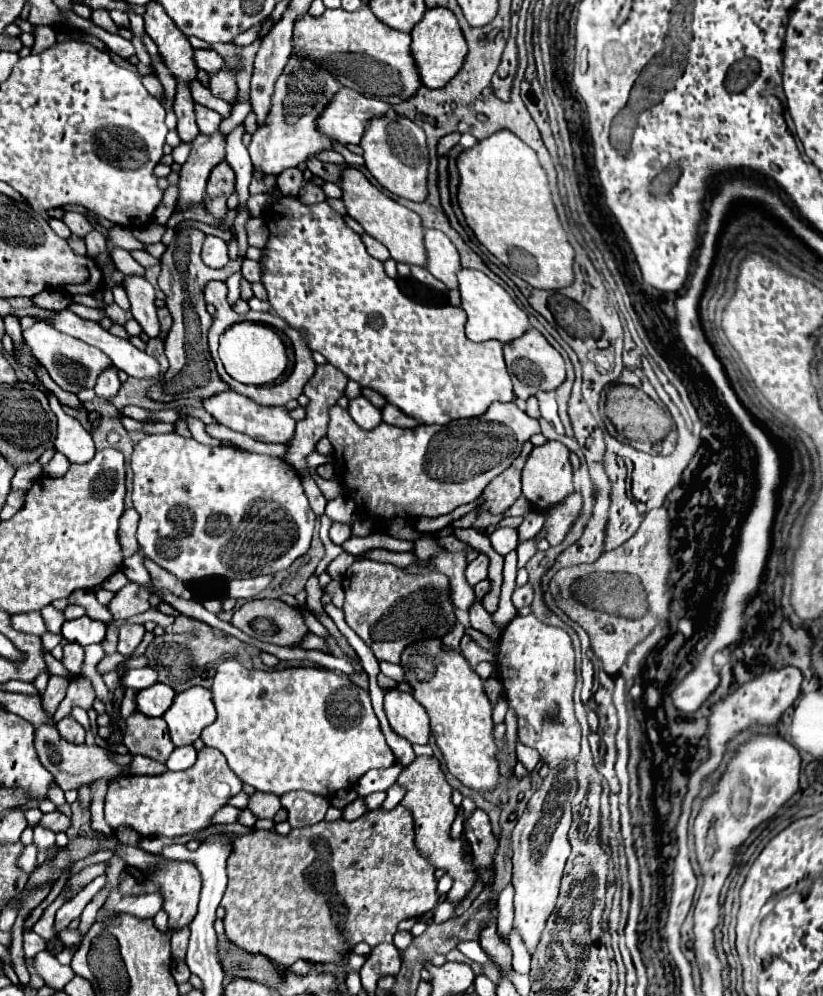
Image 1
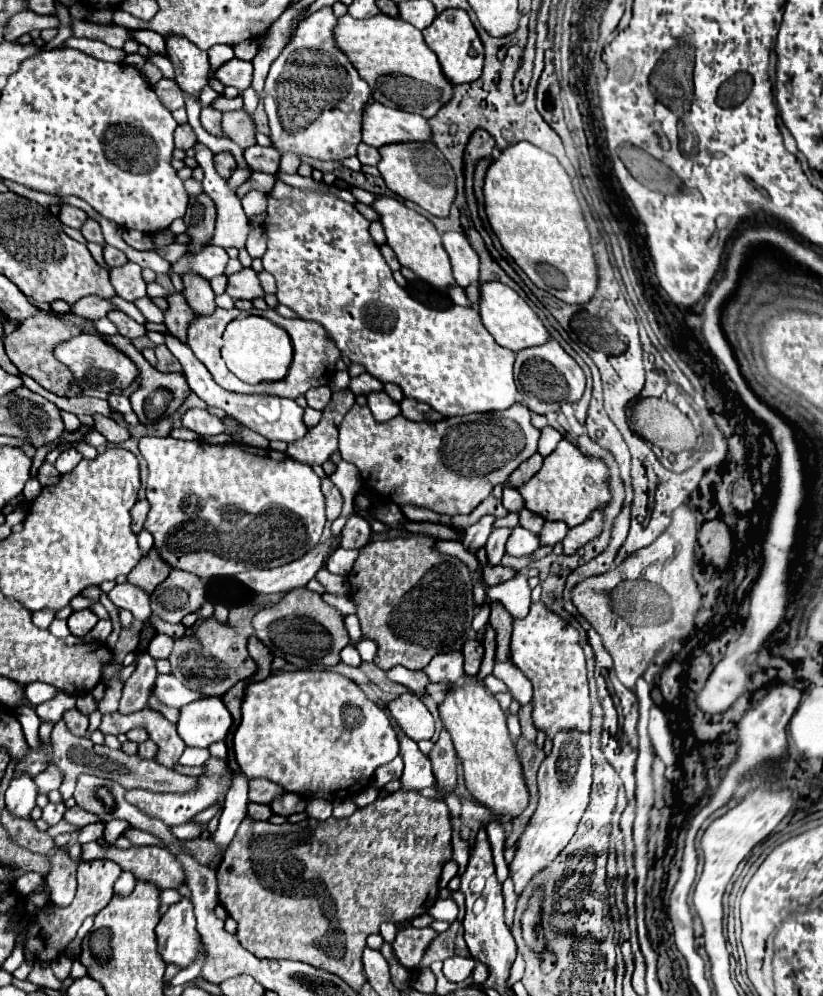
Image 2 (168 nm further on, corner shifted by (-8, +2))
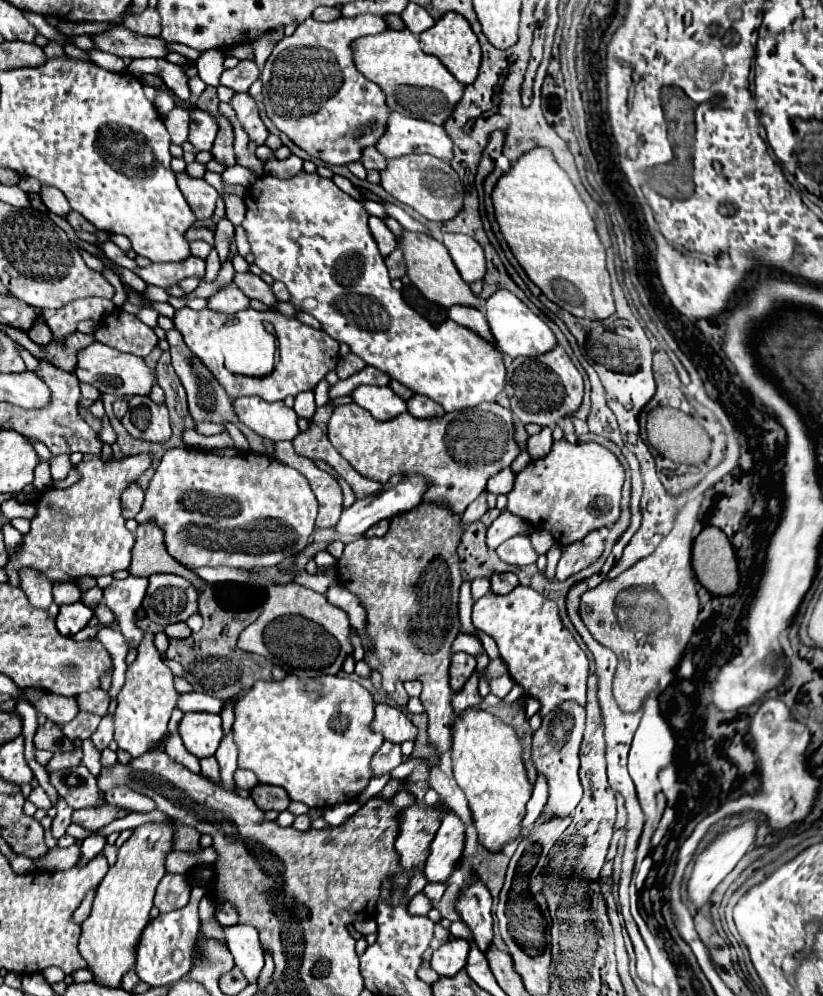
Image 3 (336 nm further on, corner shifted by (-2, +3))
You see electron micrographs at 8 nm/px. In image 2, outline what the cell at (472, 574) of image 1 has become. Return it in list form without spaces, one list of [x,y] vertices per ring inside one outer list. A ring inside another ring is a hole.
[[[494,528],[488,542],[486,542],[486,558],[488,558],[488,564],[490,566],[498,566],[502,556],[506,554],[504,550],[504,544],[510,536],[510,528]]]

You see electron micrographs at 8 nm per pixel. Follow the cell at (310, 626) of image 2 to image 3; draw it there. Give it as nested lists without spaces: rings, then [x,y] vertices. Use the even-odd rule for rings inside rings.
[[[296,583],[270,585],[260,617],[240,633],[238,647],[268,657],[274,665],[300,679],[336,675],[344,659],[352,655],[350,621],[340,607],[328,603],[326,595]]]

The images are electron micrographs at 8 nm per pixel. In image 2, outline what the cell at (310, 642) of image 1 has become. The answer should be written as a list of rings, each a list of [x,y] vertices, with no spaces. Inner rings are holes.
[[[348,644],[344,650],[342,650],[342,654],[340,654],[340,660],[344,662],[344,664],[350,664],[350,666],[360,666],[360,654],[358,654],[358,650],[352,646],[352,644]]]

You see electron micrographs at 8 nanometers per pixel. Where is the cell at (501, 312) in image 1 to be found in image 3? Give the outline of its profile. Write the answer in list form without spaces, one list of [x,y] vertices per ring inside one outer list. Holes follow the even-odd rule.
[[[506,289],[496,291],[486,301],[484,313],[486,313],[486,319],[490,323],[490,329],[492,329],[492,335],[496,339],[498,349],[504,355],[508,355],[510,359],[536,357],[536,355],[548,353],[548,351],[552,351],[556,347],[556,337],[554,337],[552,329],[536,313],[532,313],[514,293],[510,293]]]

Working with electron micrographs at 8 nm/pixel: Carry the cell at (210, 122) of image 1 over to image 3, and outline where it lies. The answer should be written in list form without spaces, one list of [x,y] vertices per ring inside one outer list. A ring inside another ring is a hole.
[[[192,109],[190,111],[190,135],[188,141],[194,145],[196,151],[210,151],[214,137],[216,137],[216,121],[206,111]]]

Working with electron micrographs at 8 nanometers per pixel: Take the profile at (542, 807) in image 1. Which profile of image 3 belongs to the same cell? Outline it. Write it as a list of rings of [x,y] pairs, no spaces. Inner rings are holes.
[[[564,701],[558,705],[556,711],[548,713],[548,717],[542,717],[542,725],[532,735],[532,761],[536,769],[546,775],[550,787],[550,797],[544,813],[540,815],[540,821],[548,821],[548,817],[552,815],[570,815],[582,797],[582,783],[578,779],[578,749],[584,733],[584,717],[586,711],[582,705],[576,705],[574,701]]]

